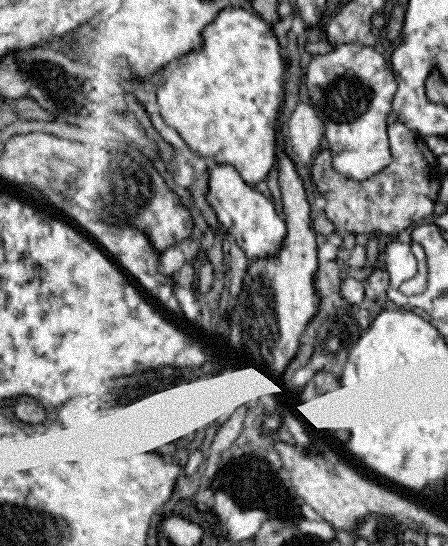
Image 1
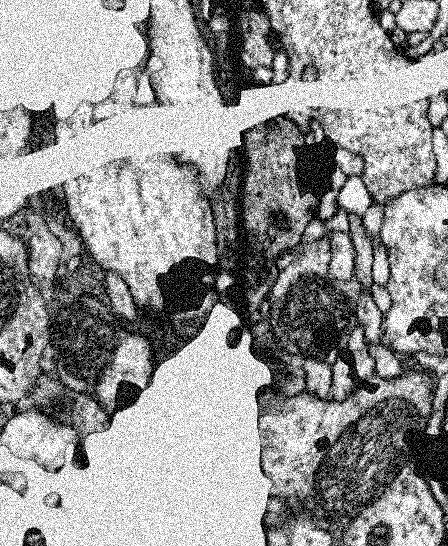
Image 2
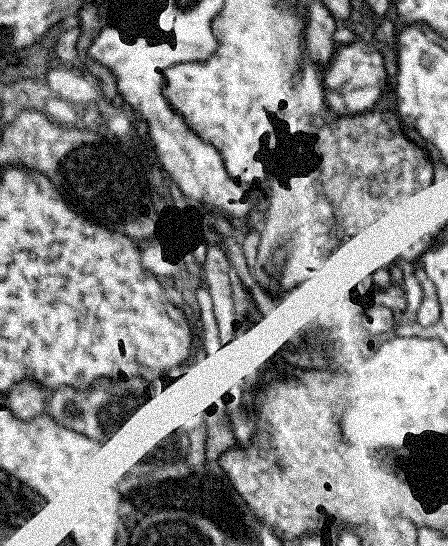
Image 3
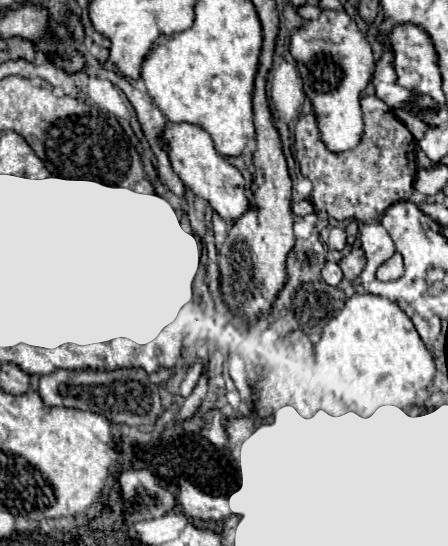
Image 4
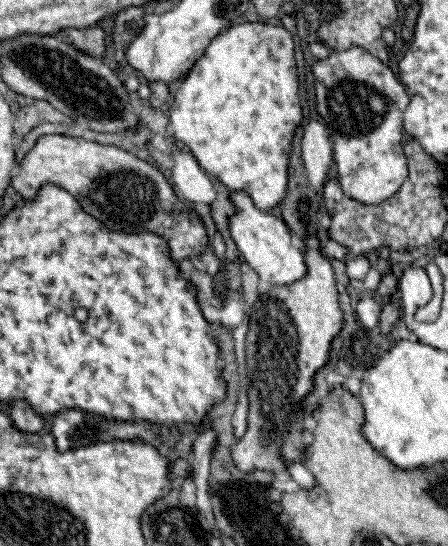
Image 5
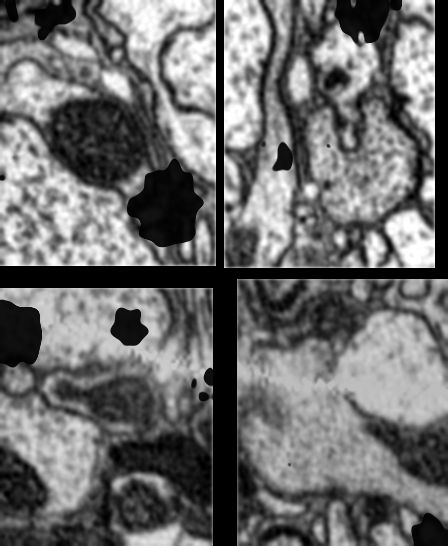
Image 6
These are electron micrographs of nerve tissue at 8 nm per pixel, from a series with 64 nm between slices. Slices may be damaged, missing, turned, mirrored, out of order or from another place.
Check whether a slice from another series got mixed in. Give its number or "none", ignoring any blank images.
2

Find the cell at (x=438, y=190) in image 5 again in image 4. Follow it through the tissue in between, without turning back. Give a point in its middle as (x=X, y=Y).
(x=362, y=185)

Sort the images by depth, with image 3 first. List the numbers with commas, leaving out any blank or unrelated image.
3, 6, 4, 1, 5

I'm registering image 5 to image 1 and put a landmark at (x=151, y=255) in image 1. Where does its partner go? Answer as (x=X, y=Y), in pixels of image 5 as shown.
(x=161, y=262)

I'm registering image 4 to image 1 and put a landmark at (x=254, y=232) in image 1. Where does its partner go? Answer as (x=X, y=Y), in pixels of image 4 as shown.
(x=232, y=212)

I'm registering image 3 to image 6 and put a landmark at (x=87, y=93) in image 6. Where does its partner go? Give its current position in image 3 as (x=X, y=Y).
(x=93, y=138)

